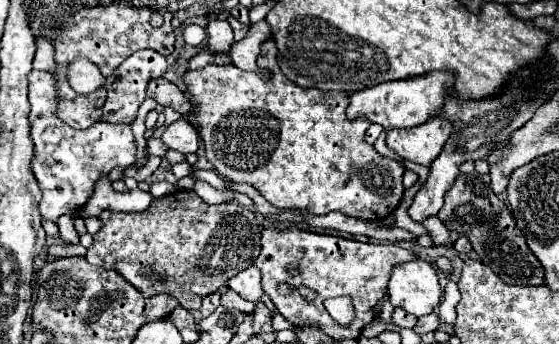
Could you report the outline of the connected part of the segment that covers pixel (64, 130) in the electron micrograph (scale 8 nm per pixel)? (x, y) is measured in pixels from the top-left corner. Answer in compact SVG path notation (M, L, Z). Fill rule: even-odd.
M32 69L28 75L30 81L30 135L34 141L34 159L32 171L42 187L40 213L46 221L58 221L60 215L76 213L92 197L94 185L98 179L106 177L114 167L128 169L136 159L136 145L130 125L112 125L98 121L92 127L78 131L58 119L58 85L56 77L48 71Z

